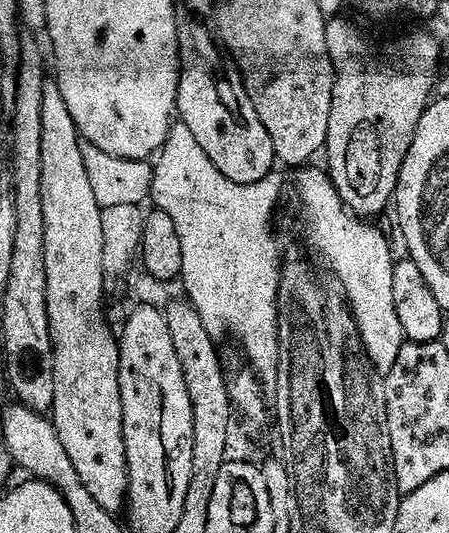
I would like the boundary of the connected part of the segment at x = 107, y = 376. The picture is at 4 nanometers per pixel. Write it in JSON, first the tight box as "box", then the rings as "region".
{"box":[42,81,128,517],"region":[[[50,81],[46,85],[46,93],[42,93],[42,213],[46,217],[46,289],[48,290],[48,320],[50,321],[50,337],[52,338],[52,350],[56,352],[54,357],[54,405],[50,412],[50,418],[56,427],[58,437],[62,437],[62,446],[66,448],[66,454],[70,456],[70,461],[74,461],[74,469],[78,469],[78,477],[82,481],[82,485],[86,485],[86,493],[90,493],[90,497],[94,497],[94,501],[98,501],[98,505],[102,505],[104,511],[110,512],[113,517],[119,516],[125,510],[126,500],[128,498],[128,458],[126,457],[126,441],[124,440],[124,414],[122,413],[122,389],[120,388],[120,345],[118,342],[117,332],[112,332],[110,324],[104,320],[104,282],[106,276],[102,269],[102,208],[98,205],[98,200],[94,197],[94,188],[90,185],[90,177],[86,174],[86,165],[82,161],[82,140],[80,131],[74,125],[74,117],[70,117],[70,109],[66,109],[66,97],[62,97],[60,87],[55,81]]]}

